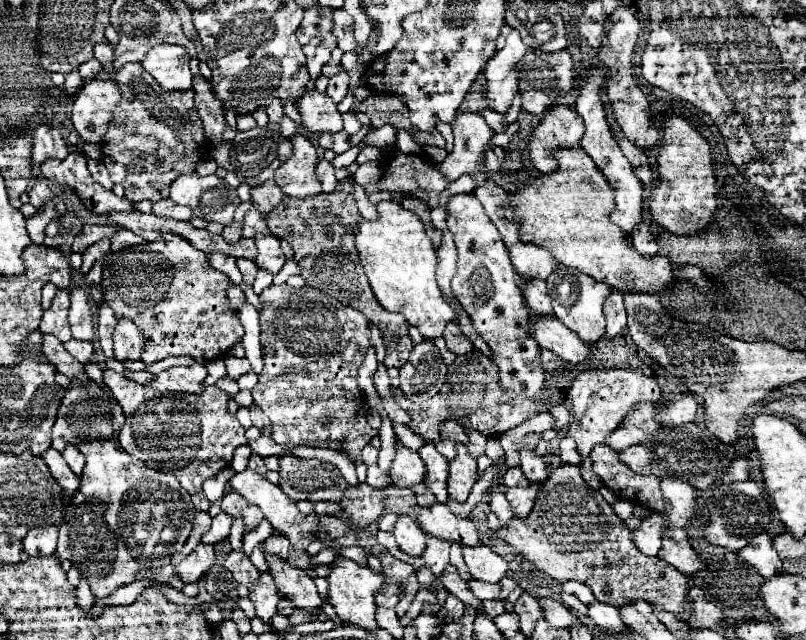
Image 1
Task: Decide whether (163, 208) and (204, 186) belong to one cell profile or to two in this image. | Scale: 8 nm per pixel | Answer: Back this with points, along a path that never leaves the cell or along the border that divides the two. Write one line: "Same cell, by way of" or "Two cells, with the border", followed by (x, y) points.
Two cells, with the border (170, 198), (173, 199), (173, 201), (175, 203), (178, 203), (179, 205), (190, 207), (193, 210), (194, 216)

